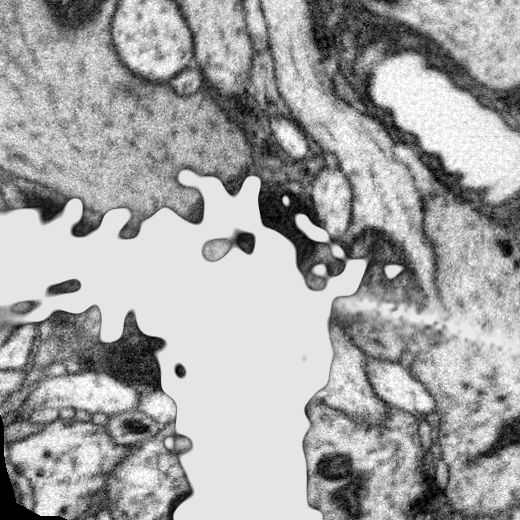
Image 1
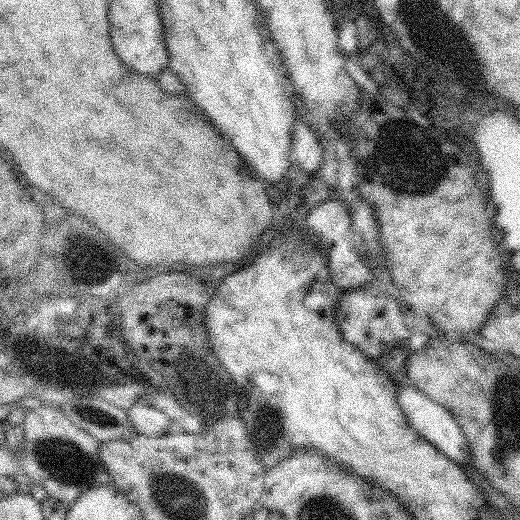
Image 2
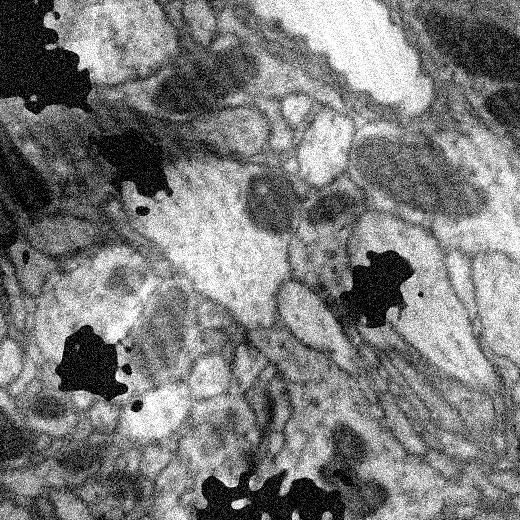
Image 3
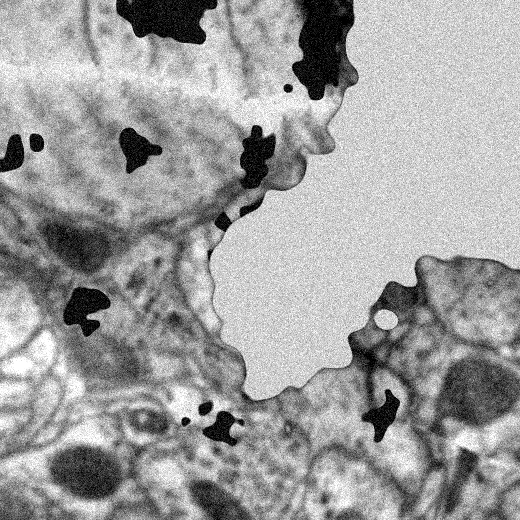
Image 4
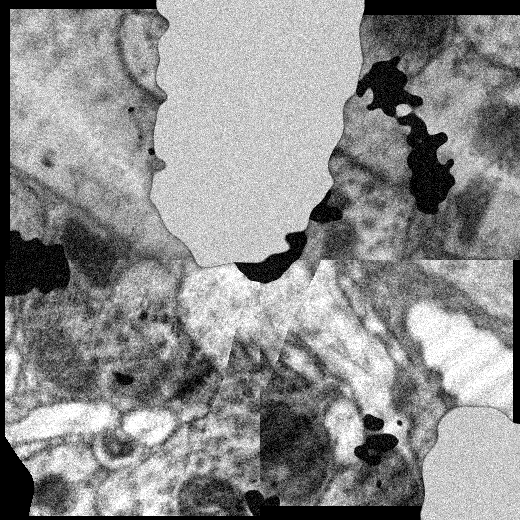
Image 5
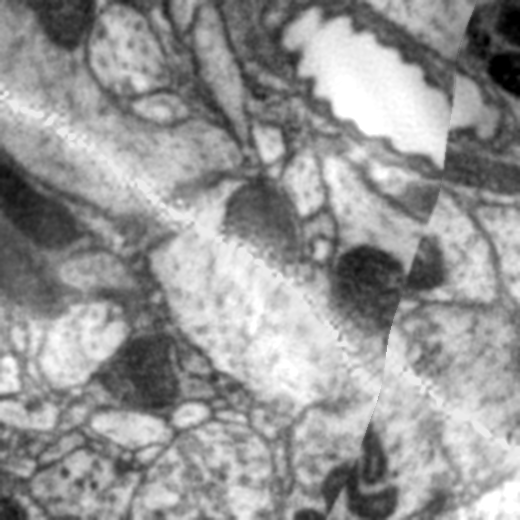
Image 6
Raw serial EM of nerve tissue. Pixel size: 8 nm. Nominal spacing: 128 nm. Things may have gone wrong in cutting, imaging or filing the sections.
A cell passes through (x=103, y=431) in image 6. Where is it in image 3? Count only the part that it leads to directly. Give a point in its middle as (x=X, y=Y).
(x=155, y=416)

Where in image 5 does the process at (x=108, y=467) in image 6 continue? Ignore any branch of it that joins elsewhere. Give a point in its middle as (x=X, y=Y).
(x=59, y=487)

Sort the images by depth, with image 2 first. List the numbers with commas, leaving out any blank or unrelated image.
2, 4, 5, 1, 6, 3

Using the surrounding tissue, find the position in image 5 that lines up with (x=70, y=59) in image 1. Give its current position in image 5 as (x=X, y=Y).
(x=73, y=62)

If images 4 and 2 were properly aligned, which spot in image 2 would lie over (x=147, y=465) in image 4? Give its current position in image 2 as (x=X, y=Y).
(x=119, y=465)

